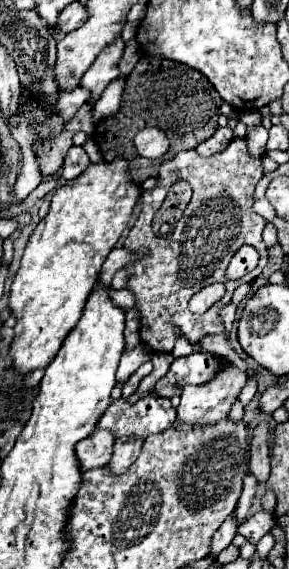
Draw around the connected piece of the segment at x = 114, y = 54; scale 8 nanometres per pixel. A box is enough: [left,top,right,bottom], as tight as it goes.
[80,38,124,106]

